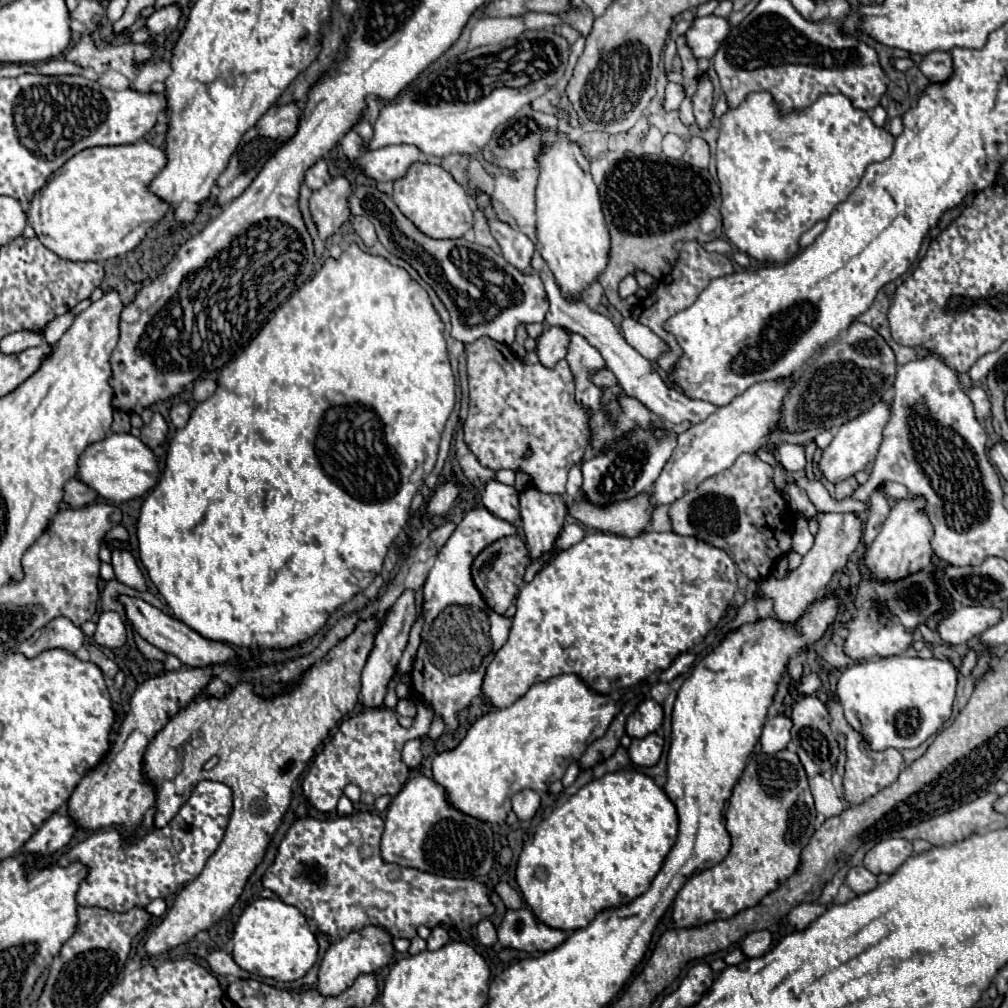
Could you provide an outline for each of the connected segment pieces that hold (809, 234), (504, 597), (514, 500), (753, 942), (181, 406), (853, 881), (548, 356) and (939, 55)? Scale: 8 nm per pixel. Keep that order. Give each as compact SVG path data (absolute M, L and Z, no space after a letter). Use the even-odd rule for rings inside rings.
M819 221L816 223L816 225L814 225L814 227L812 227L812 229L804 233L800 240L801 248L812 244L815 239L824 231L825 227L826 221Z
M518 535L512 537L502 537L498 541L494 541L492 545L488 545L474 561L472 565L472 577L474 583L478 587L478 591L482 593L484 601L496 611L496 613L506 613L506 609L510 607L510 603L514 601L516 593L522 587L522 579L526 573L526 567L530 565L528 559L528 549L524 545L524 541Z
M490 481L482 493L484 507L496 517L514 523L520 519L520 501L514 487L502 485L500 481Z
M754 931L742 939L740 949L746 957L760 957L770 949L770 945L772 945L770 931Z
M178 403L178 405L174 405L174 407L170 409L170 421L172 421L172 425L178 427L178 429L186 425L188 417L190 417L190 407L188 407L186 403Z
M850 867L844 883L846 883L856 895L866 893L866 891L872 891L872 889L878 885L876 875L870 873L866 867Z
M550 327L538 337L536 353L540 357L540 363L546 367L554 367L564 355L568 353L568 331L564 327Z
M932 51L928 53L918 69L930 79L930 81L946 81L952 73L952 57L950 53L942 53L942 51Z

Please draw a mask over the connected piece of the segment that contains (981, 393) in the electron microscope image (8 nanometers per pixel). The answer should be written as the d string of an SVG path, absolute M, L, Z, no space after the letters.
M968 387L966 393L968 393L970 401L974 403L974 411L976 411L978 421L984 421L990 415L990 401L988 401L986 391L982 387Z

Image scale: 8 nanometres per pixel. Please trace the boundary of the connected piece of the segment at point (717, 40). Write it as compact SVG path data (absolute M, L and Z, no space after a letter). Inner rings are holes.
M716 15L698 17L686 31L686 43L692 49L696 59L702 59L702 57L712 59L720 43L726 39L728 29L730 29L728 21L722 17L716 17Z

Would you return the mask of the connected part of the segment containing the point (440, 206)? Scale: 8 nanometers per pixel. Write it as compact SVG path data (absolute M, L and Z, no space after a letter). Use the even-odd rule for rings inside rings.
M412 163L406 175L394 181L394 203L398 209L428 237L434 239L456 239L462 237L474 223L472 209L468 205L468 193L456 179L440 165Z

